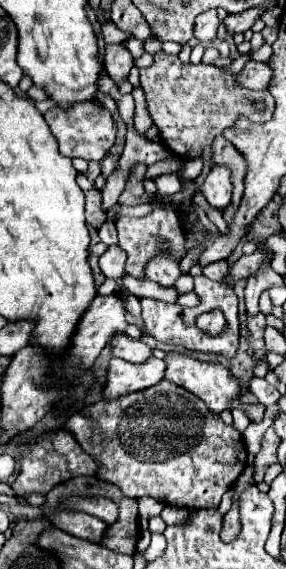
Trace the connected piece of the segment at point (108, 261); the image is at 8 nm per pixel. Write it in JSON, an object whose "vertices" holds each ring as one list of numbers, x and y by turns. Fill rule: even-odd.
{"vertices":[[110,246,108,252,100,256,100,268,106,278,126,276,124,264,126,264,126,252,120,246]]}

